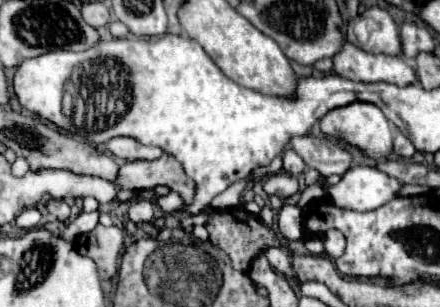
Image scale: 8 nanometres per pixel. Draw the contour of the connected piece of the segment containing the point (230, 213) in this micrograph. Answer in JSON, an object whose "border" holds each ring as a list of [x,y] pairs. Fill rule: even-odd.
{"border":[[[229,208],[229,210],[221,210],[221,212],[215,210],[215,212],[211,212],[211,216],[209,216],[205,226],[207,226],[209,234],[211,234],[211,242],[229,254],[235,270],[245,272],[245,274],[249,272],[251,262],[261,252],[265,252],[271,246],[279,248],[279,240],[277,240],[275,230],[271,226],[265,226],[259,220],[259,216],[253,216],[251,212],[247,212],[243,208]]]}

